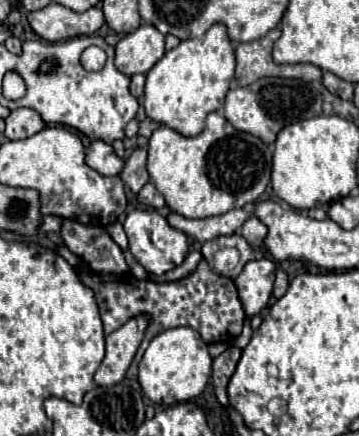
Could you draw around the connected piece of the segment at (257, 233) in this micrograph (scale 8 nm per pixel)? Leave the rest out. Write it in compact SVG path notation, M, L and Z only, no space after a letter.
M249 216L249 220L243 224L241 228L241 236L249 242L251 248L259 250L263 248L263 238L267 234L267 226L257 218L257 216Z

